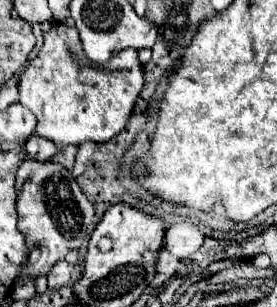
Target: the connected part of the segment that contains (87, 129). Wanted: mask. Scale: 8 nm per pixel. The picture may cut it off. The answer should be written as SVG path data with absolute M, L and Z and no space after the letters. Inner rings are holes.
M60 22L44 34L44 44L38 56L26 66L18 78L20 104L26 106L36 118L36 134L52 140L58 148L80 146L82 142L110 142L128 124L138 94L142 90L144 76L138 52L128 48L116 54L108 64L92 64L82 50L76 28Z

